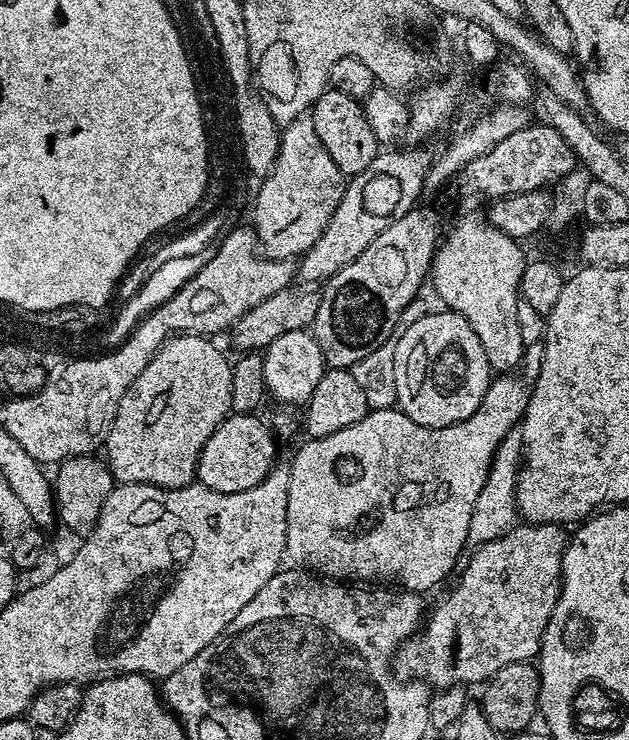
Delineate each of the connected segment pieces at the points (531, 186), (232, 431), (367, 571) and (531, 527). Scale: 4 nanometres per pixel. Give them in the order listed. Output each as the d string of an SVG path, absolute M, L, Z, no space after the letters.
M530 122L522 130L510 134L510 138L498 142L494 150L467 161L461 167L464 169L460 172L460 196L474 206L479 200L491 202L501 200L503 196L548 188L555 180L570 175L572 167L575 169L577 164L576 154L566 146L566 138L562 138L558 130L543 122Z
M230 414L216 427L214 434L210 434L196 467L196 480L199 483L205 484L207 488L215 492L234 494L258 486L258 482L262 482L272 473L272 469L278 463L278 457L276 457L277 437L274 432L274 437L272 437L271 430L258 417L259 415L256 414Z
M533 342L524 349L522 361L522 373L528 381L520 374L500 374L488 385L486 394L478 410L470 418L451 424L445 428L427 428L418 426L410 417L396 408L378 408L369 411L354 426L346 426L346 430L338 430L338 434L323 436L317 440L305 439L305 444L296 452L296 457L290 460L292 473L290 474L290 498L286 518L288 519L288 550L287 555L297 560L297 565L311 570L324 578L331 578L337 582L383 582L388 586L395 586L405 592L418 592L428 594L435 584L440 584L444 576L453 575L452 567L460 555L465 555L464 548L469 547L468 535L470 534L470 518L474 514L474 506L478 502L478 494L482 494L482 486L486 486L486 480L492 470L492 463L496 457L498 446L523 421L524 411L528 405L530 395L529 382L535 381L537 374L542 370L542 358L544 357L543 343Z
M521 523L519 526L511 528L502 538L494 538L494 542L481 544L475 549L476 552L472 557L467 557L468 565L464 568L464 573L460 577L455 577L456 585L452 588L452 593L437 606L431 609L430 615L427 617L426 623L423 625L422 631L419 633L418 639L413 638L403 645L402 652L408 657L405 658L404 664L409 668L413 677L419 678L423 683L431 686L436 690L447 690L456 684L465 686L483 685L492 679L494 674L498 674L498 670L502 670L502 666L510 666L514 662L535 661L540 655L540 643L544 637L546 626L550 622L550 618L554 614L554 606L560 597L560 560L564 557L564 550L568 546L570 539L569 533L561 525L558 524L529 524Z

